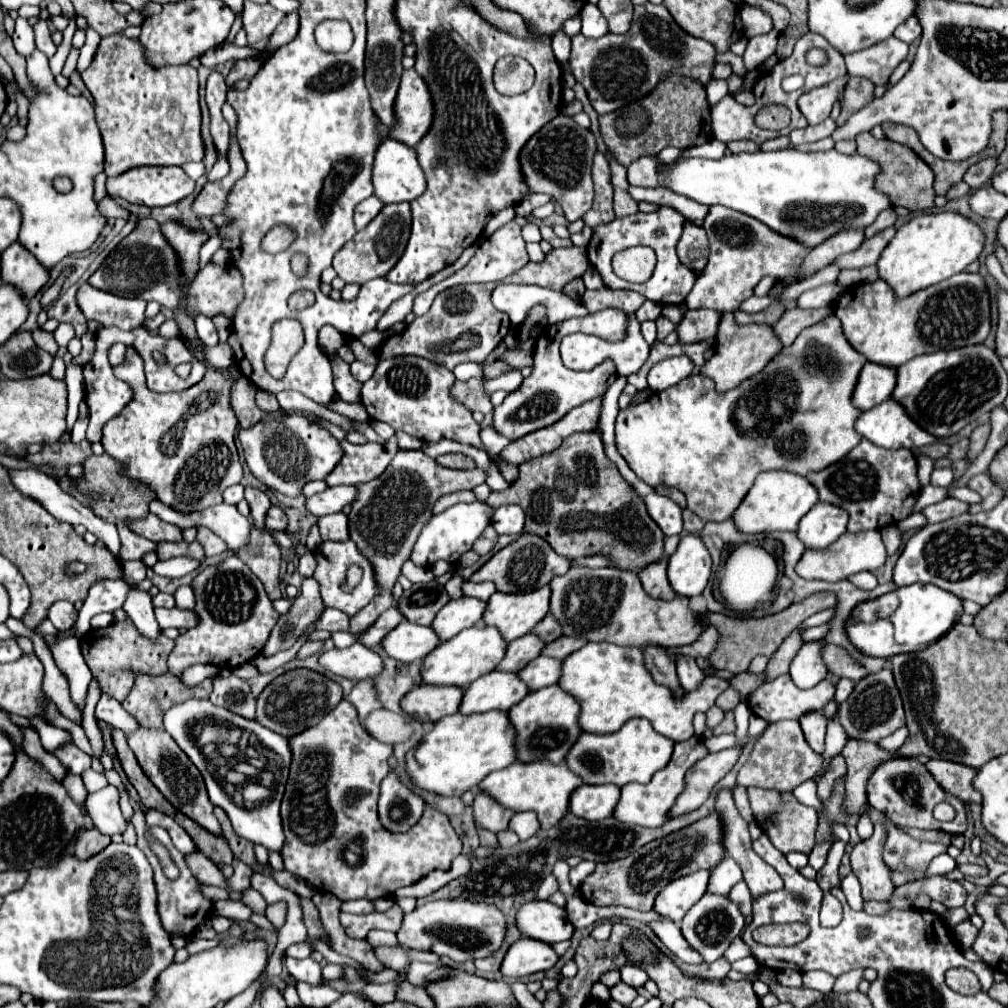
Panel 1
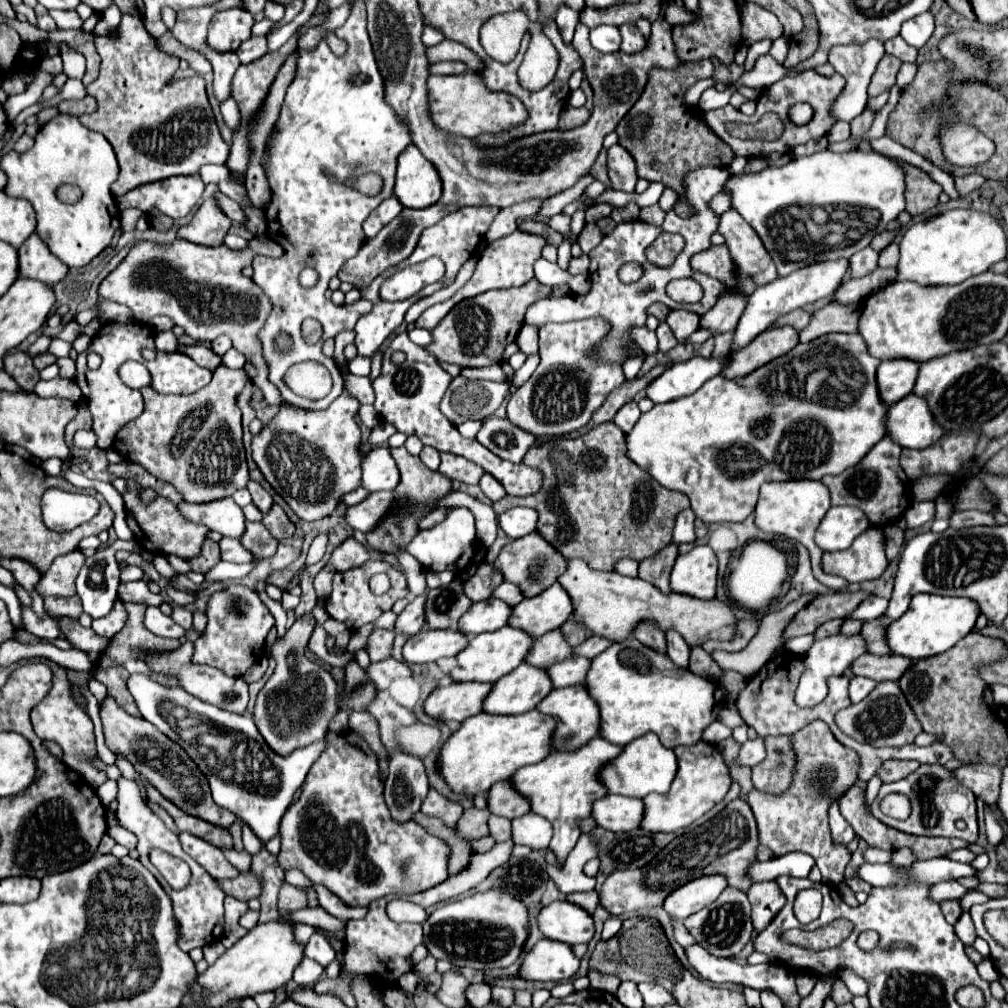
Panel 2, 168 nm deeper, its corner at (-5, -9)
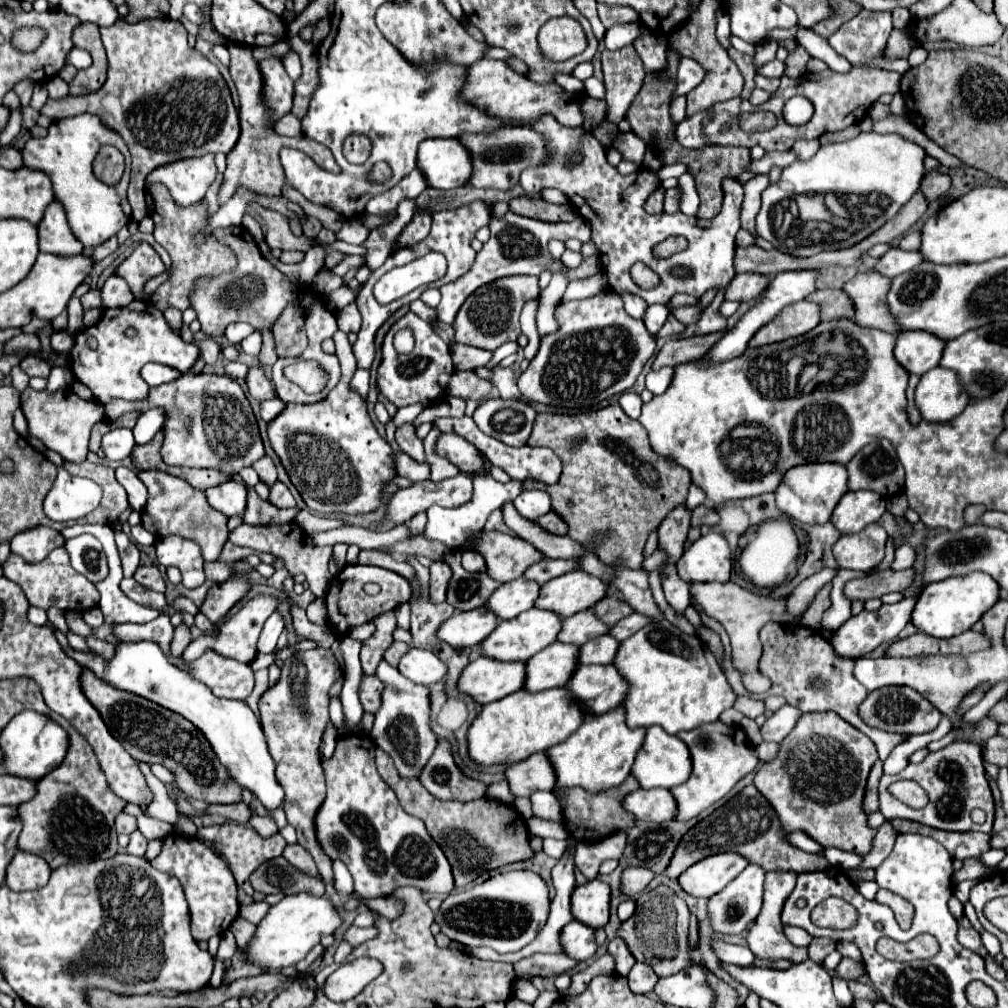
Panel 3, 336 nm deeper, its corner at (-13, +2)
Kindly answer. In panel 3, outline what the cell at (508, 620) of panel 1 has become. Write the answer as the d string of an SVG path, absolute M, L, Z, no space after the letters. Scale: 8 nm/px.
M570 571L540 587L540 595L534 603L538 609L554 611L560 617L570 617L578 611L590 609L606 595L608 587L594 575L584 571Z

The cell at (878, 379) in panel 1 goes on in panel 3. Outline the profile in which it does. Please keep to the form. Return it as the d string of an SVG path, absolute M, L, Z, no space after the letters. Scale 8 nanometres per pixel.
M900 333L894 357L910 375L924 375L938 365L944 343L930 333Z

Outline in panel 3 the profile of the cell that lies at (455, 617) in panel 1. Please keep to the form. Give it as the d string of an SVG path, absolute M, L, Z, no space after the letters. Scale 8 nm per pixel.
M514 579L510 583L502 583L494 591L494 597L490 597L490 601L486 601L486 605L482 607L496 613L498 619L514 619L516 615L534 605L538 589L540 585L534 581Z

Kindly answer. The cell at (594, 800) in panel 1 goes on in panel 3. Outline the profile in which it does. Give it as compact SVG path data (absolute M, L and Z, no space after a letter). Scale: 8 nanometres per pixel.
M636 789L622 799L622 807L642 821L670 821L676 813L674 797L668 789Z

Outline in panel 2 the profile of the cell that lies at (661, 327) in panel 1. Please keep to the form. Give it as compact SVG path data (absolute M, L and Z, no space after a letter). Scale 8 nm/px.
M662 322L658 326L656 336L658 336L658 350L660 352L668 352L668 350L672 350L678 344L678 340L674 338L674 334L672 334L672 330L670 330L670 326L666 322Z

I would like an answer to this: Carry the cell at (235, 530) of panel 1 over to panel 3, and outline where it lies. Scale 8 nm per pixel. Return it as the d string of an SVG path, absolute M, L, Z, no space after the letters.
M230 479L216 487L206 489L208 503L226 517L242 517L246 509L246 485L238 479Z

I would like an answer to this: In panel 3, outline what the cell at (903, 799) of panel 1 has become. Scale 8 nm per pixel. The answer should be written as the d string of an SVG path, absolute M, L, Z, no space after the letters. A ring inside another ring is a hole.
M958 741L954 745L948 745L936 753L928 753L928 757L922 763L908 765L902 773L898 775L884 775L880 779L880 813L886 819L910 819L928 827L944 829L944 831L984 831L990 833L992 821L994 821L994 799L988 787L986 771L982 765L982 747L976 743L964 743ZM900 779L912 779L916 781L930 797L928 805L924 809L908 809L906 805L898 803L894 797L888 793L888 785ZM974 807L980 807L986 811L986 823L984 825L974 825L970 821L970 811Z

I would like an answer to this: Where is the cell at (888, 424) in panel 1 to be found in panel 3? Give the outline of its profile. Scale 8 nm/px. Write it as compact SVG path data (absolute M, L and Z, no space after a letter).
M934 367L924 377L914 391L914 403L928 423L946 423L960 415L968 405L968 395L960 389L956 373L950 369Z

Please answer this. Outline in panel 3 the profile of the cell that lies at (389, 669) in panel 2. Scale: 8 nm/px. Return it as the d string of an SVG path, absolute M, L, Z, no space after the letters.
M410 647L410 651L402 655L398 671L414 683L430 685L446 675L446 665L432 651Z

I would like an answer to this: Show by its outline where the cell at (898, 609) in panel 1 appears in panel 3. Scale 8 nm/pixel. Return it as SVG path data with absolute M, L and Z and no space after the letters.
M970 573L968 577L948 577L922 589L912 611L912 625L932 637L948 639L968 631L998 601L998 583L986 573Z

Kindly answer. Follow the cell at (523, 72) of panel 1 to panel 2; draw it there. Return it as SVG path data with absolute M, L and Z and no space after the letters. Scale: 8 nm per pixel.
M472 70L454 76L430 76L428 96L432 120L440 128L446 128L446 132L462 134L468 138L476 138L480 134L506 132L508 128L514 128L514 124L524 124L528 116L524 104L516 96L510 96L508 92L488 90L482 78Z

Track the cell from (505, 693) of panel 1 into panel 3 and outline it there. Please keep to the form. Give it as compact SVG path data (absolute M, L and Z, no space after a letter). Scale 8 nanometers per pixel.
M554 643L538 651L526 661L524 691L540 693L552 687L564 687L578 667L578 647L568 643Z

